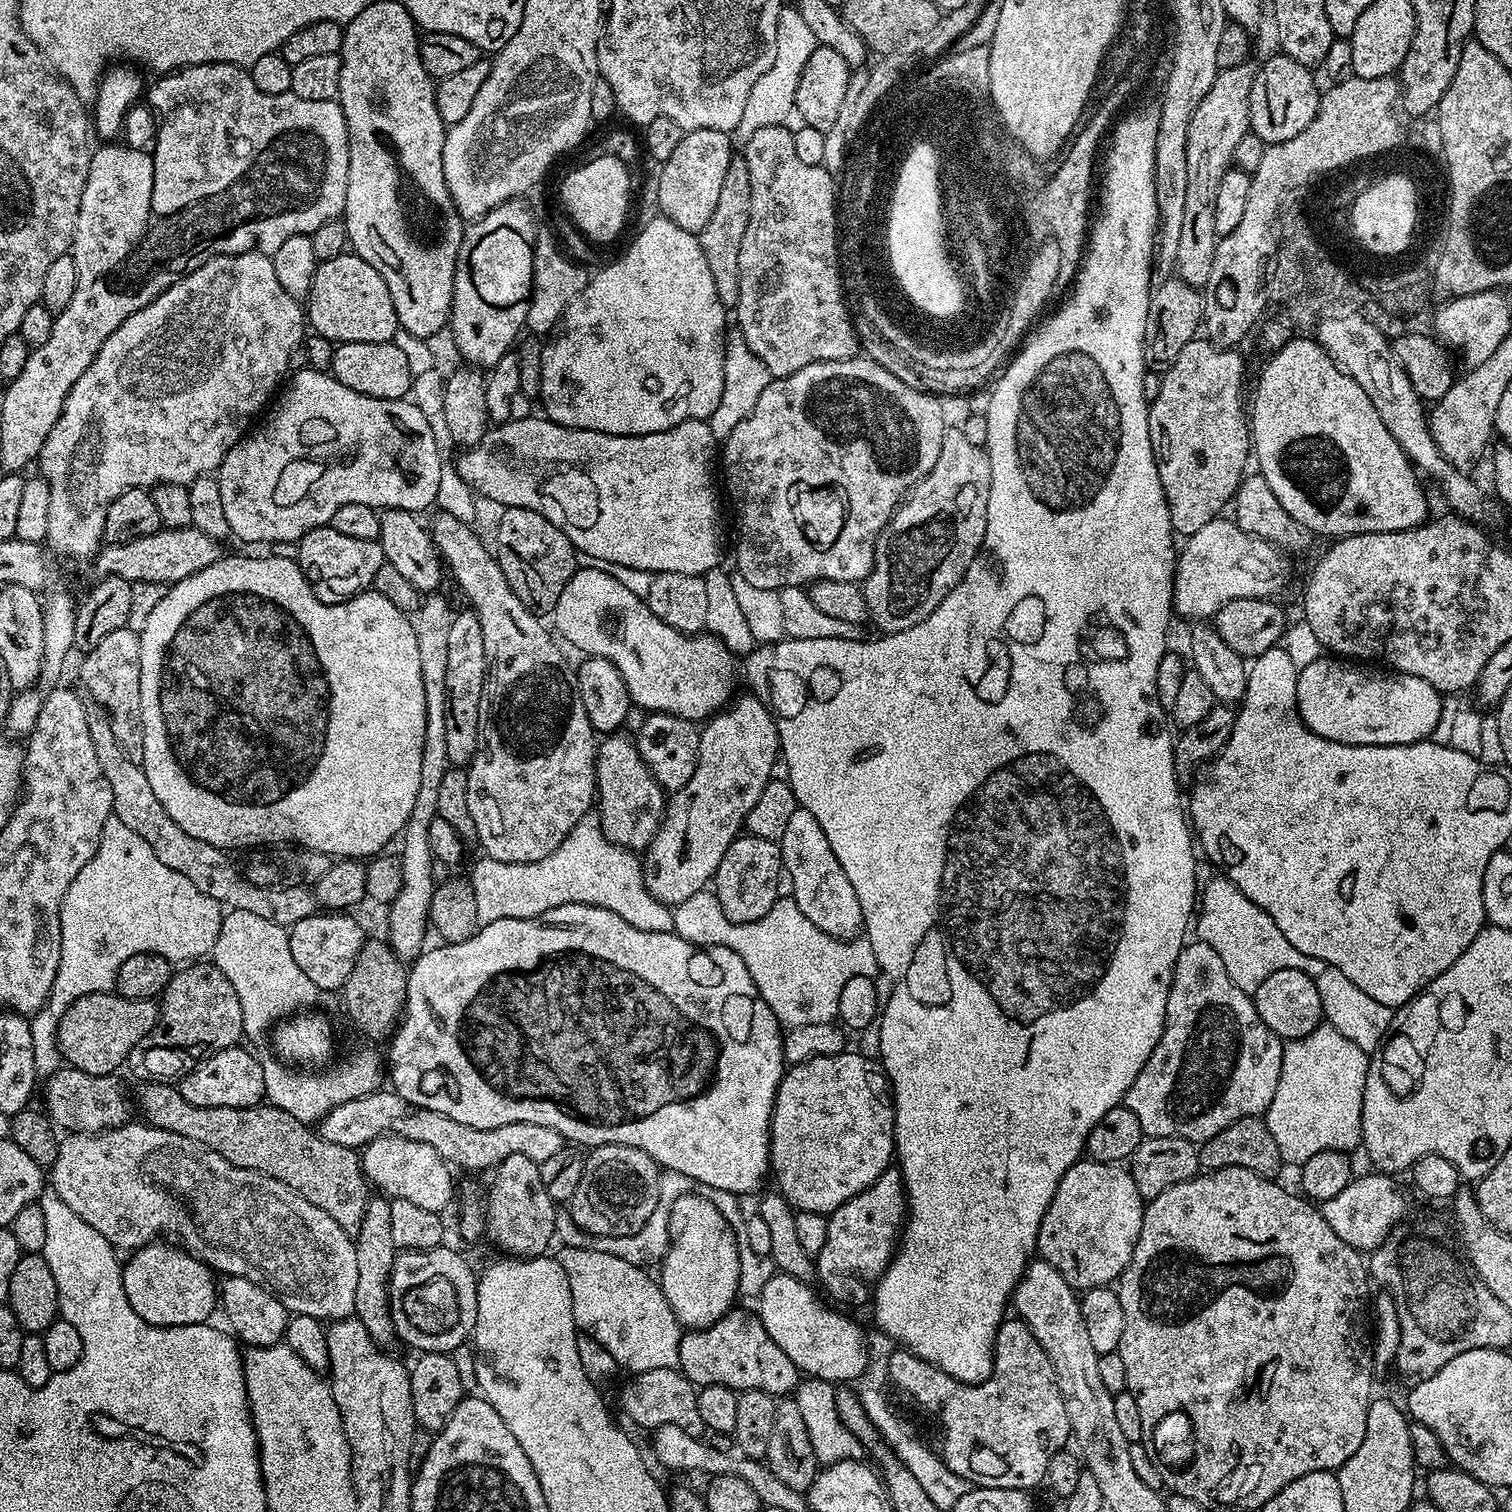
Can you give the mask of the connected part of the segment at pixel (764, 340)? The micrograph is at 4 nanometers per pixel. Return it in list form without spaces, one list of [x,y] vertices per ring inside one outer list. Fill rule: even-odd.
[[[784,124],[762,126],[754,134],[754,138],[743,141],[742,155],[746,158],[746,170],[750,174],[750,222],[746,222],[746,235],[742,238],[742,250],[738,254],[738,282],[740,283],[740,300],[735,306],[734,315],[738,330],[746,338],[750,350],[767,366],[773,377],[779,378],[794,374],[794,370],[802,370],[802,366],[810,366],[823,360],[851,360],[858,352],[856,327],[849,315],[849,308],[840,303],[840,292],[836,280],[836,261],[833,239],[838,235],[838,180],[833,173],[824,169],[823,164],[806,166],[806,162],[798,159],[794,146],[794,131]]]

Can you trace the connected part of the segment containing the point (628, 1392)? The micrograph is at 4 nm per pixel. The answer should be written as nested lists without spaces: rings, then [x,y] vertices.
[[[656,1367],[643,1369],[635,1374],[636,1376],[623,1388],[620,1402],[627,1416],[636,1425],[648,1430],[672,1425],[696,1439],[705,1435],[706,1429],[698,1414],[696,1386],[690,1383],[679,1369]]]

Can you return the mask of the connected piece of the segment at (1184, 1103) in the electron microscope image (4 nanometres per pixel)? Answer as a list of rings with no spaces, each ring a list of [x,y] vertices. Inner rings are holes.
[[[1199,942],[1185,943],[1172,971],[1160,1041],[1138,1078],[1128,1087],[1126,1107],[1138,1118],[1138,1126],[1142,1126],[1145,1137],[1177,1136],[1193,1142],[1209,1140],[1218,1130],[1226,1130],[1226,1126],[1238,1122],[1238,1118],[1263,1117],[1267,1113],[1274,1090],[1278,1090],[1284,1045],[1285,1041],[1258,1018],[1253,997],[1230,982],[1217,952]]]

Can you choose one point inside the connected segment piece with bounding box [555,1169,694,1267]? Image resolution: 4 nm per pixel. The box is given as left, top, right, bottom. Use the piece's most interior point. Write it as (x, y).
(650, 1243)

